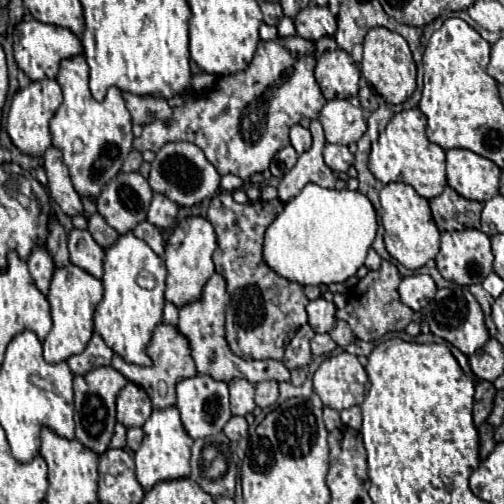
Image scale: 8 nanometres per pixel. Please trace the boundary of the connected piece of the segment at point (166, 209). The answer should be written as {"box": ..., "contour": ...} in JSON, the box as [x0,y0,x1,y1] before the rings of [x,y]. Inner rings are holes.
{"box":[147,194,179,230],"contour":[[[155,194],[151,208],[149,208],[149,214],[147,214],[147,220],[153,226],[157,226],[159,230],[169,230],[175,224],[177,212],[179,212],[179,206],[175,202],[165,198],[163,194]]]}

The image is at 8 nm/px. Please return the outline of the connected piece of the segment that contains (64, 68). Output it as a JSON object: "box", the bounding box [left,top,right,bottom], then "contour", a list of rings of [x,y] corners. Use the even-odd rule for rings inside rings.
{"box":[51,56,133,198],"contour":[[[73,56],[73,58],[61,62],[57,84],[63,90],[63,104],[59,106],[59,110],[55,112],[55,116],[51,120],[53,148],[61,150],[63,164],[69,168],[69,176],[71,176],[71,182],[73,182],[77,194],[81,198],[97,198],[97,194],[101,194],[101,188],[119,174],[119,170],[123,166],[123,160],[127,158],[129,150],[133,150],[131,114],[125,108],[125,100],[123,100],[119,88],[109,88],[103,102],[93,100],[93,96],[89,92],[89,82],[87,82],[87,62],[85,62],[83,56]]]}

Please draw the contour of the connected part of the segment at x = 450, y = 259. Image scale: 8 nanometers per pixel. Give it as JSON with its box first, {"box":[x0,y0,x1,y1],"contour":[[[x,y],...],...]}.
{"box":[437,230,493,286],"contour":[[[455,230],[441,234],[441,250],[437,254],[437,270],[445,280],[451,280],[461,286],[481,284],[493,272],[493,254],[489,236],[481,230]]]}

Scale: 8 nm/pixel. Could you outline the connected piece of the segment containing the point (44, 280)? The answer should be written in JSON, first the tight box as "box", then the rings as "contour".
{"box":[27,246,53,294],"contour":[[[37,246],[29,260],[27,260],[27,266],[29,266],[29,272],[31,272],[31,278],[35,282],[35,286],[47,294],[49,292],[49,282],[51,282],[51,276],[53,276],[53,260],[49,256],[49,252],[41,246]]]}

